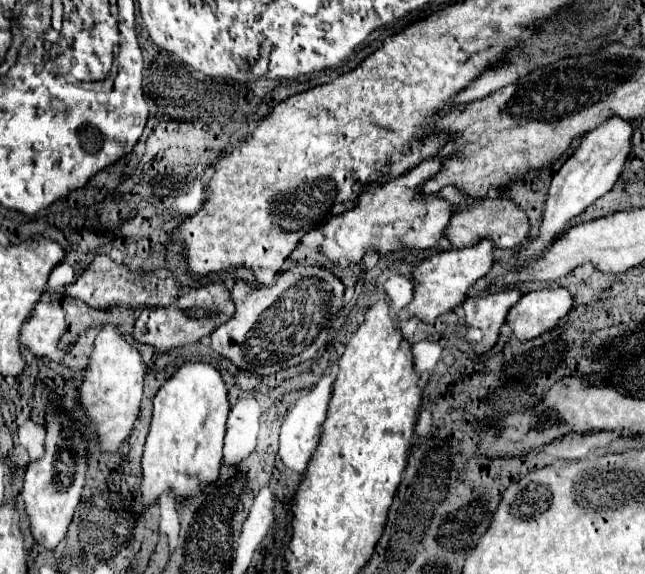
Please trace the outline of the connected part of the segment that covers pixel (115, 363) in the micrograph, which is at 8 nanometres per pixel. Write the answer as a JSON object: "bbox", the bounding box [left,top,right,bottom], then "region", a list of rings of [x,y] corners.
{"bbox":[80,323,148,451],"region":[[[108,323],[100,329],[94,341],[88,373],[80,387],[80,401],[88,417],[88,427],[92,429],[92,433],[98,435],[102,451],[118,451],[122,441],[130,435],[132,425],[140,413],[146,369],[148,367],[142,361],[136,341],[128,341],[118,325]]]}

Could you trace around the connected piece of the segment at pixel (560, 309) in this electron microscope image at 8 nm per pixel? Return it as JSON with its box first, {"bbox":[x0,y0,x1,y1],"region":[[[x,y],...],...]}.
{"bbox":[506,287,572,341],"region":[[[554,287],[552,291],[530,291],[508,311],[506,323],[520,341],[528,341],[556,327],[558,319],[568,315],[570,309],[572,293],[564,287]]]}

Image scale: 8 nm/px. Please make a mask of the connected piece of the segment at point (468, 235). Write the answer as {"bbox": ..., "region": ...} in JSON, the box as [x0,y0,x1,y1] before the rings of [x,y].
{"bbox":[440,187,530,249],"region":[[[444,187],[440,191],[440,197],[448,199],[448,203],[454,205],[454,215],[446,227],[446,235],[452,241],[454,247],[472,247],[480,239],[488,237],[496,243],[496,247],[508,247],[514,249],[530,235],[530,219],[524,213],[520,205],[516,205],[512,199],[496,197],[496,199],[482,199],[482,197],[470,197],[462,193],[458,187]]]}

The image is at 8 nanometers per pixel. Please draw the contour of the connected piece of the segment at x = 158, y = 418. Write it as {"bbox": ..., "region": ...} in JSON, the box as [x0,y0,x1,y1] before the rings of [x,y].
{"bbox":[142,361,228,505],"region":[[[186,361],[172,373],[154,397],[154,419],[142,457],[144,505],[154,503],[166,489],[188,499],[218,479],[228,413],[228,389],[218,367],[206,361]]]}

